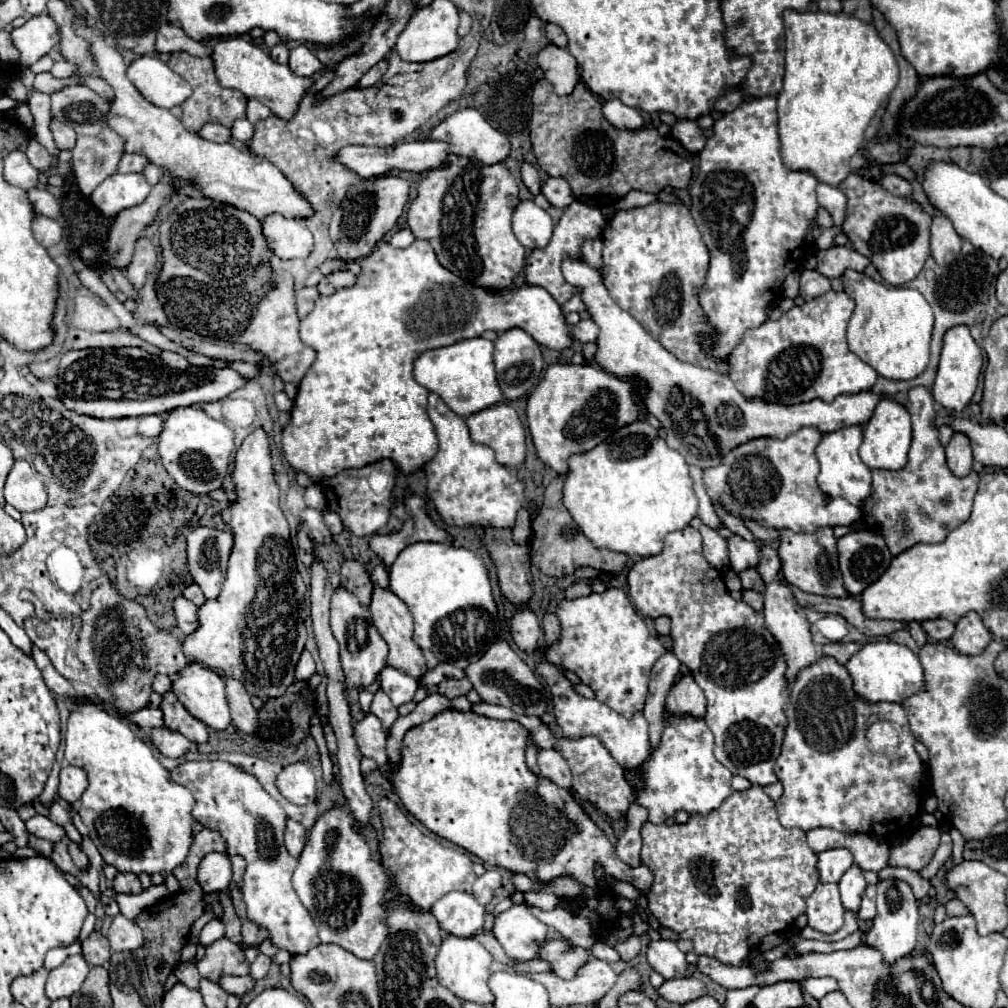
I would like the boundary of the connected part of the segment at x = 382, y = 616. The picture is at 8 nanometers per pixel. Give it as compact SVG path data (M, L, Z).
M373 589L373 601L371 601L369 611L371 611L377 631L389 645L389 665L395 667L397 671L403 671L405 675L411 675L413 679L421 679L421 675L425 675L429 671L429 667L427 667L425 657L423 657L421 649L417 647L417 643L413 643L413 617L411 617L407 605L391 591Z

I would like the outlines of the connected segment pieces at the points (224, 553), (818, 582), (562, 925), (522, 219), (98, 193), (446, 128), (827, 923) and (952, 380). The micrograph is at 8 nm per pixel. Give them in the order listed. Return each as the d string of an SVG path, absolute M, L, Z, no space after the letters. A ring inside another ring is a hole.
M197 527L187 535L189 571L193 581L205 593L205 599L219 597L231 547L233 535L229 531Z
M829 527L819 529L815 533L793 533L789 529L783 529L781 539L779 539L779 557L781 557L783 575L787 583L799 587L805 593L815 593L815 595L825 595L825 597L849 595L847 589L843 587L835 543L837 539L833 537L833 531Z
M529 906L529 910L540 921L558 930L575 946L590 950L596 943L592 928L584 918L573 915L560 907L545 912L537 907Z
M521 201L513 213L513 233L527 249L547 247L553 235L553 219L533 201Z
M115 173L107 177L93 193L91 203L103 215L115 219L119 211L137 207L151 193L151 185L141 173Z
M459 109L453 115L449 115L445 121L441 121L437 127L431 129L429 141L443 141L449 145L449 151L455 155L465 155L465 157L477 157L485 165L493 165L499 161L505 161L509 155L509 141L503 133L493 129L485 117L477 109Z
M819 883L813 895L807 899L807 925L821 933L835 933L843 925L845 907L835 883Z
M957 325L957 327L949 329L945 333L945 339L943 339L939 371L937 371L937 379L935 379L935 385L933 385L935 403L939 403L941 407L945 407L949 411L957 411L957 413L963 411L969 405L969 401L971 401L971 397L977 389L981 367L983 367L981 349L977 347L973 337L969 335L969 327Z

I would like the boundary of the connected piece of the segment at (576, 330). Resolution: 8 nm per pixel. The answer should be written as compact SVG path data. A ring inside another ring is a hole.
M583 319L573 327L573 339L577 339L579 343L593 343L597 339L599 327L591 321L591 319Z

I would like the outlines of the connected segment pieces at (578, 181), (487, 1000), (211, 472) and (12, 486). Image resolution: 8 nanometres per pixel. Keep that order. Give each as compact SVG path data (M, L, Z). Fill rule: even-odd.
M541 79L533 87L531 143L539 167L551 177L563 177L573 189L577 201L605 207L633 189L657 193L661 187L687 187L693 173L693 161L675 139L661 139L657 129L617 129L601 113L601 99L583 83L571 95L555 95L551 83ZM655 149L665 149L655 159Z
M449 935L443 941L443 945L439 947L435 963L437 963L439 983L443 987L447 987L451 993L455 993L461 1001L473 1001L473 1003L479 1003L479 1005L491 1005L495 1001L493 993L487 987L487 979L491 975L489 967L493 963L493 957L477 939L473 939L473 937L463 939L463 937Z
M177 407L165 413L163 431L159 435L159 455L163 467L177 481L181 489L191 493L209 493L219 489L229 467L229 455L233 451L233 431L221 421L211 419L199 407Z
M15 461L5 481L5 501L17 511L39 511L47 505L47 491L37 471L27 461Z

